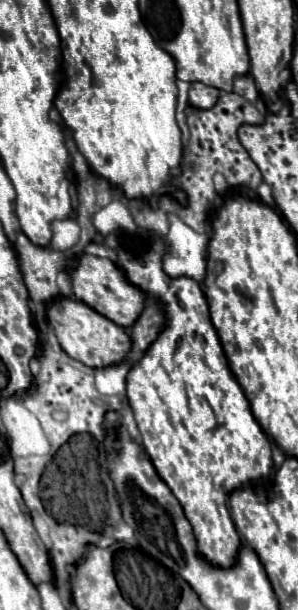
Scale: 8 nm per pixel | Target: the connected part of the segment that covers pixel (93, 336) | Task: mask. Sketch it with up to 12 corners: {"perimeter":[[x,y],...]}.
{"perimeter":[[55,299],[49,325],[87,367],[119,365],[131,335],[83,301]]}

